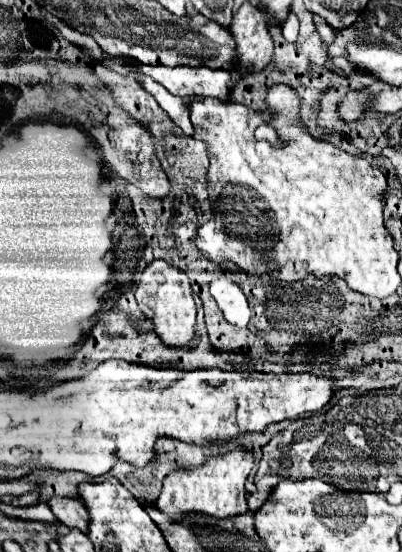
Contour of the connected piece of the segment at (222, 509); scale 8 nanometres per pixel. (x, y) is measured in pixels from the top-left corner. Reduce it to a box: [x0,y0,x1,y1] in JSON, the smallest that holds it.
[157,449,253,523]

